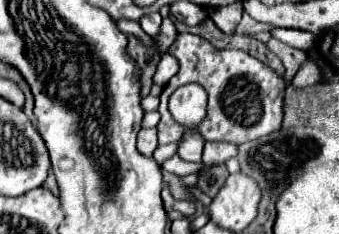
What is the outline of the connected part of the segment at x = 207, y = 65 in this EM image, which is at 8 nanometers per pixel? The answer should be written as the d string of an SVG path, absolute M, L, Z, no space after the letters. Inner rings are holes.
M180 33L176 41L170 45L168 53L178 59L180 69L168 81L168 85L160 95L160 107L158 107L158 113L162 115L158 123L160 145L180 141L184 133L184 129L176 121L172 121L168 113L168 97L172 95L174 89L178 89L184 83L202 83L202 87L206 89L207 115L198 127L206 141L224 141L240 145L244 141L260 139L282 127L284 89L288 87L288 81L264 61L238 49L232 51L214 49L206 39L192 33Z

